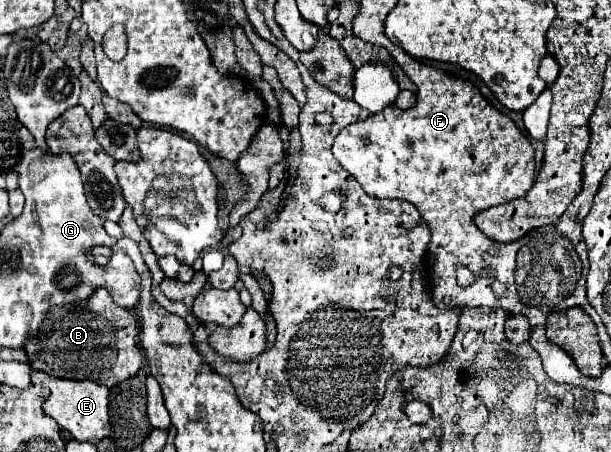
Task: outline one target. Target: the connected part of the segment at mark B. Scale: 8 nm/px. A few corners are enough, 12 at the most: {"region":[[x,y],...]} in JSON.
{"region":[[105,288],[53,306],[31,370],[113,388],[143,366],[139,322]]}

